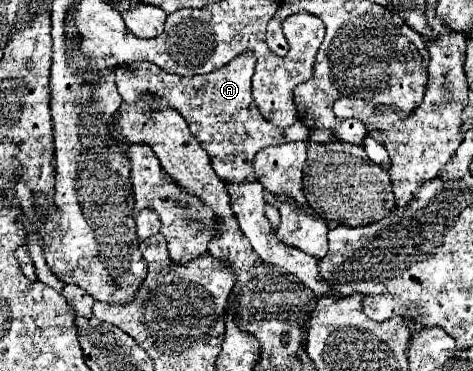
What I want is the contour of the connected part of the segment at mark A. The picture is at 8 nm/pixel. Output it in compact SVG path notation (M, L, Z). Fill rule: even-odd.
M245 52L235 60L231 60L229 64L225 64L223 68L203 76L185 78L177 74L167 74L159 66L145 60L119 66L115 70L115 76L119 94L127 104L135 104L145 94L149 94L163 100L163 104L175 108L207 150L217 176L221 180L239 184L257 180L255 172L251 170L251 158L255 158L255 154L261 148L309 138L309 128L303 126L301 122L295 122L289 128L279 128L259 114L251 94L253 72L255 72L255 56L251 52Z

